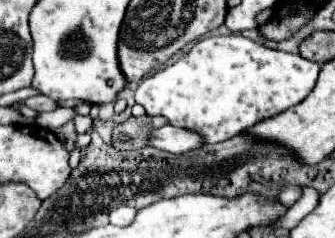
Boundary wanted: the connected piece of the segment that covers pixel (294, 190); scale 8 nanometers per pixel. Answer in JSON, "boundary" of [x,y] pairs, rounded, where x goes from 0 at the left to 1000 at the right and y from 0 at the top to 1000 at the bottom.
{"boundary":[[[860,782],[860,790],[842,790],[836,807],[836,849],[866,874],[884,857],[884,840],[901,824],[901,790],[896,782]]]}

